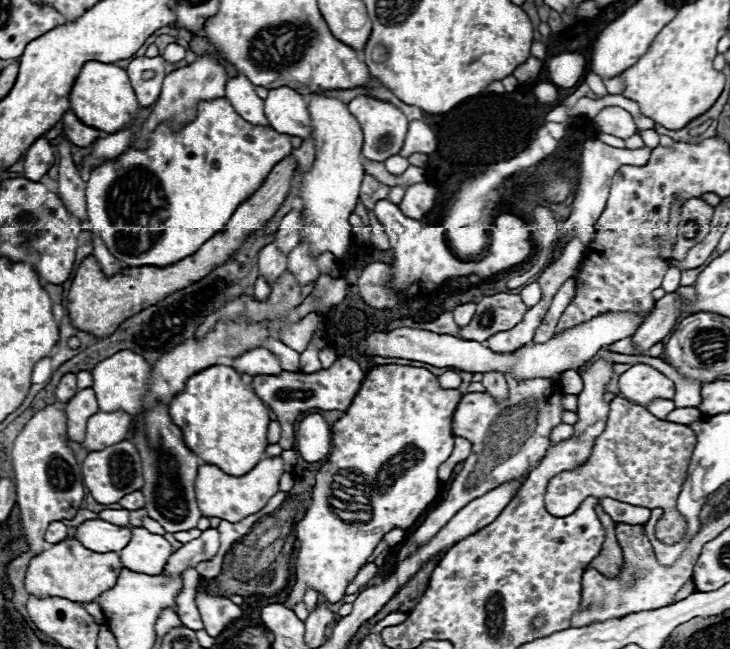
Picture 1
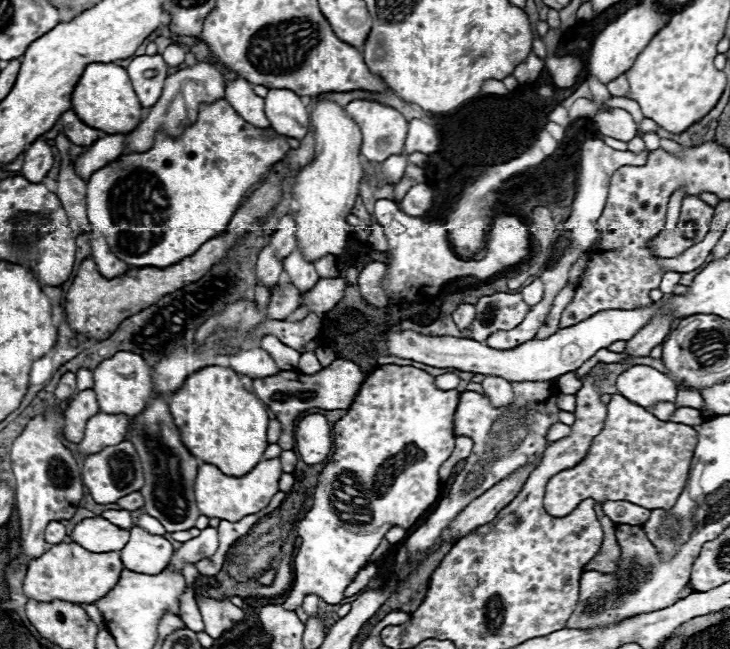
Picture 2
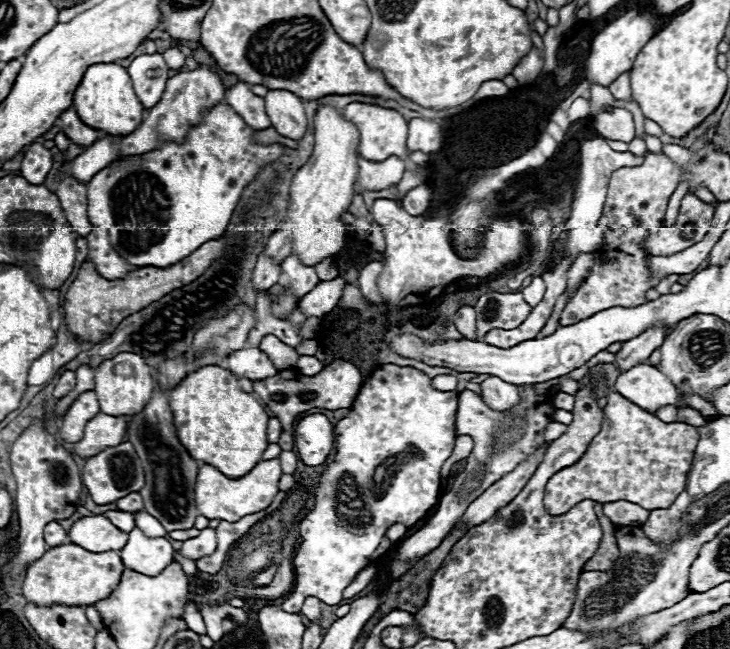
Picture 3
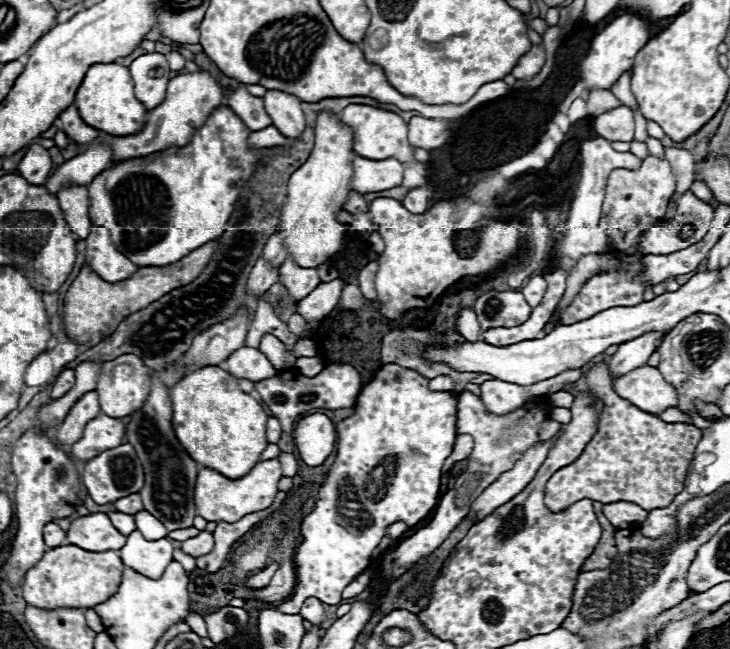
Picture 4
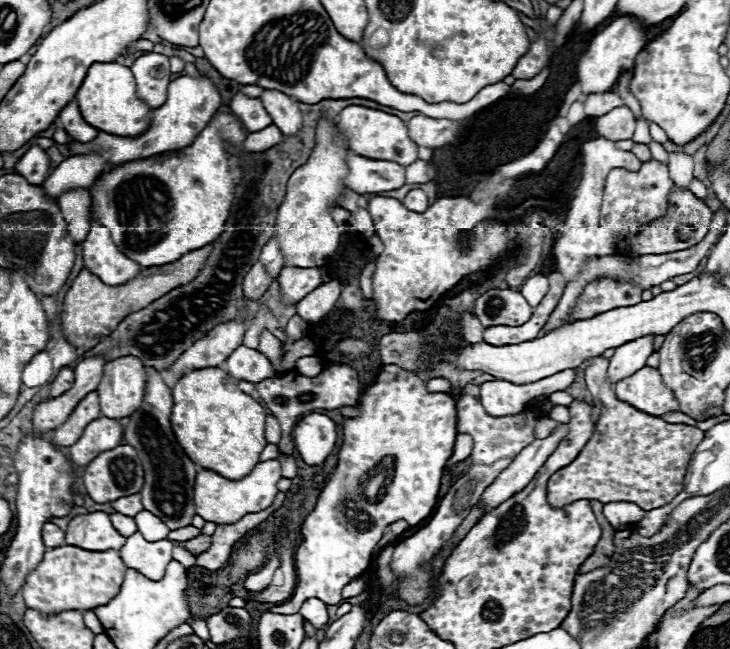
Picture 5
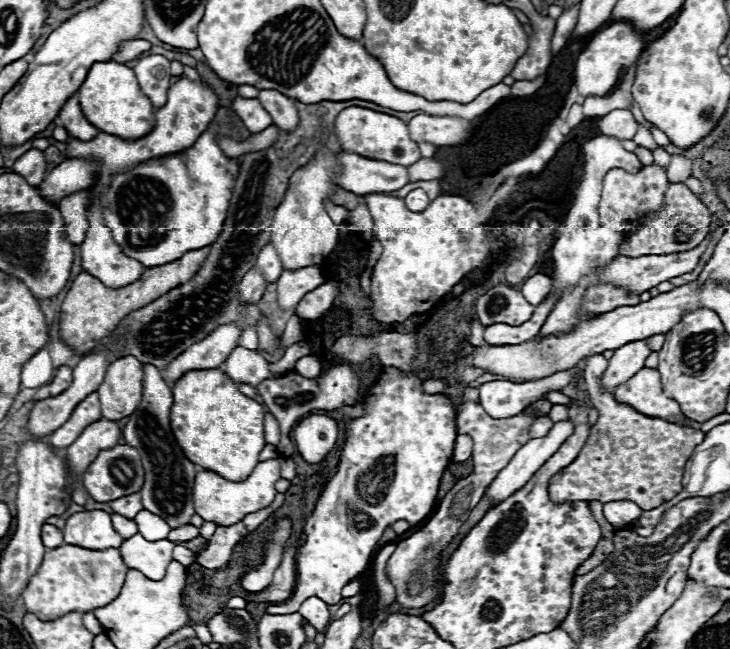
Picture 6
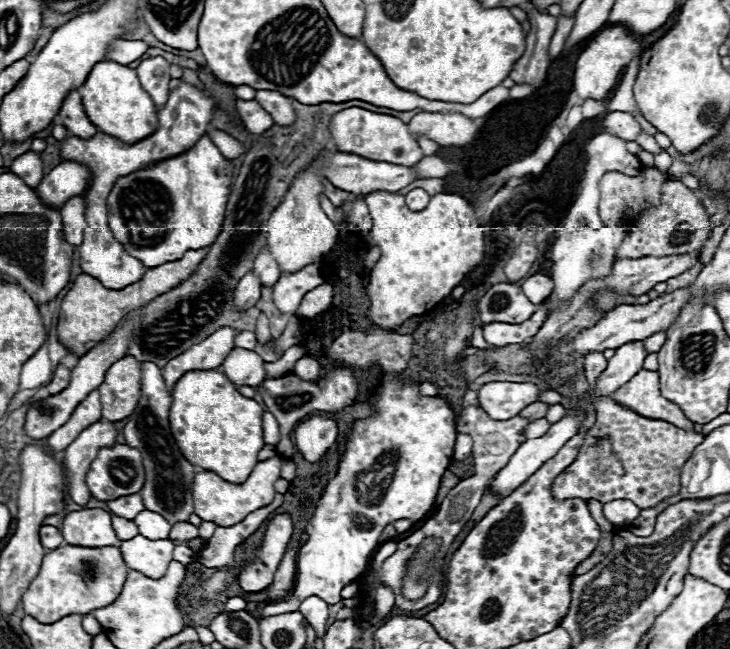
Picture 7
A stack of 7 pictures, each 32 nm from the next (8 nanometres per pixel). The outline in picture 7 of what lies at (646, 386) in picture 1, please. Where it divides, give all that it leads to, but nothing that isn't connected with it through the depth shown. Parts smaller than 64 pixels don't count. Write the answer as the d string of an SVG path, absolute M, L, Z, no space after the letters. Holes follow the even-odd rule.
M640 370L630 382L618 388L612 394L612 398L618 404L638 412L640 416L654 418L654 420L666 420L680 428L690 428L690 420L682 416L682 410L660 394L658 372Z

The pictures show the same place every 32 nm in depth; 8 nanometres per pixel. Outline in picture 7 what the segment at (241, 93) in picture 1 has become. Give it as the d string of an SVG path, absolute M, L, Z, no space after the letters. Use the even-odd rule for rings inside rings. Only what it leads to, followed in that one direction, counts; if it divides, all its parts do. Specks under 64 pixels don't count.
M236 100L236 110L252 134L262 134L274 126L272 116L256 100Z

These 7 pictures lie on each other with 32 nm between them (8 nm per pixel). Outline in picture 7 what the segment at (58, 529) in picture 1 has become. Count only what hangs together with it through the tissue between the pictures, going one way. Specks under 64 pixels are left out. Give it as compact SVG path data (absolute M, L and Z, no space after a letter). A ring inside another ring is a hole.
M46 524L46 526L40 528L40 540L42 540L42 546L50 548L50 550L64 544L62 532L56 526L50 526L50 524Z

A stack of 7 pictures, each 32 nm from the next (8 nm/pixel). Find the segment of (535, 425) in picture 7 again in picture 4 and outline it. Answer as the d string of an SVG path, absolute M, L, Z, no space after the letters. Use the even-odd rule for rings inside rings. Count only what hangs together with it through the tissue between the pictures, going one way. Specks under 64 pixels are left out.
M546 420L546 424L540 428L540 436L542 436L542 440L550 440L550 438L558 436L562 430L564 430L564 424L554 422L554 420Z

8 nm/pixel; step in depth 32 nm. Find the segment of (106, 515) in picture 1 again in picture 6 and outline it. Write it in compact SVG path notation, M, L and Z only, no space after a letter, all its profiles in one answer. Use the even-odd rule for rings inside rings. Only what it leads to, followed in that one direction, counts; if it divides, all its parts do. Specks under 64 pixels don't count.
M112 514L112 524L114 524L114 530L116 530L122 538L130 538L130 536L134 536L134 532L138 532L134 520L124 518L124 516L118 516L118 514Z

